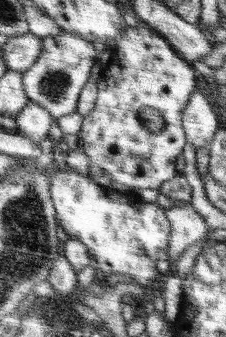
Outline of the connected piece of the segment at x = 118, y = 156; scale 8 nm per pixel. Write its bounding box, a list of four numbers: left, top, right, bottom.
[80,25,196,190]

